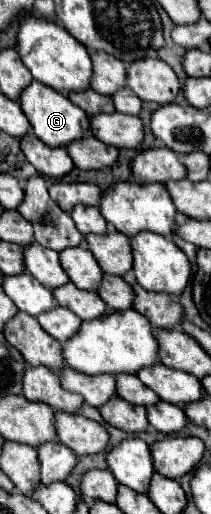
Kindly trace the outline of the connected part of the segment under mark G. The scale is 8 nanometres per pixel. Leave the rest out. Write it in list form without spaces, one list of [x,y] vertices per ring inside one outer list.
[[[32,81],[32,83],[20,93],[18,103],[20,103],[24,115],[28,117],[34,135],[36,135],[40,141],[44,141],[46,145],[50,145],[50,147],[66,147],[66,143],[90,135],[88,115],[86,115],[80,107],[72,105],[72,101],[70,101],[66,95],[56,93],[54,89],[48,89],[46,85],[40,85],[38,81]]]

